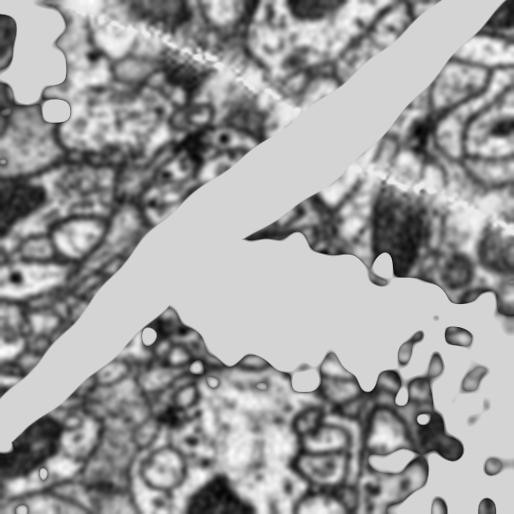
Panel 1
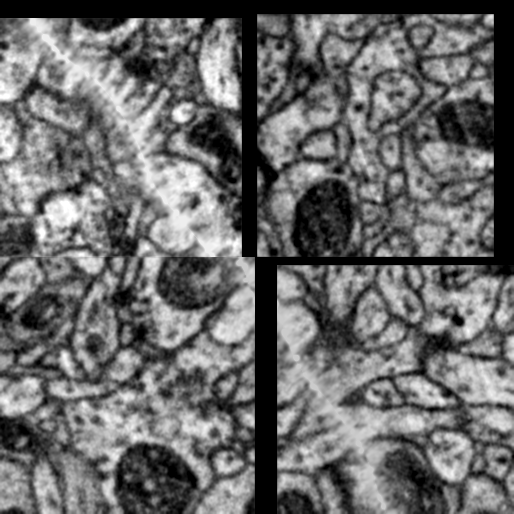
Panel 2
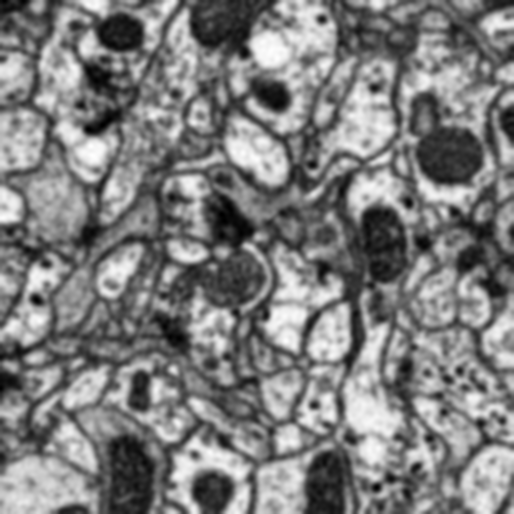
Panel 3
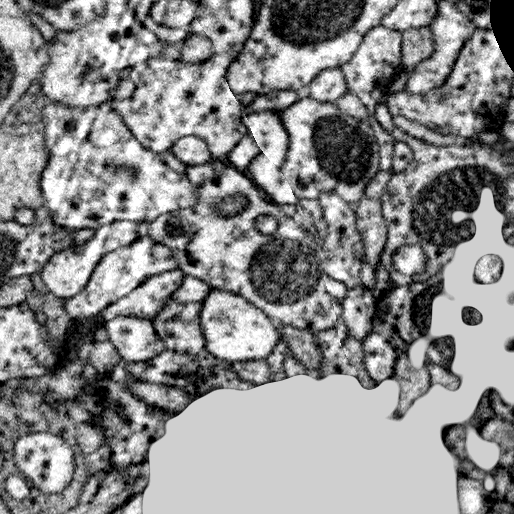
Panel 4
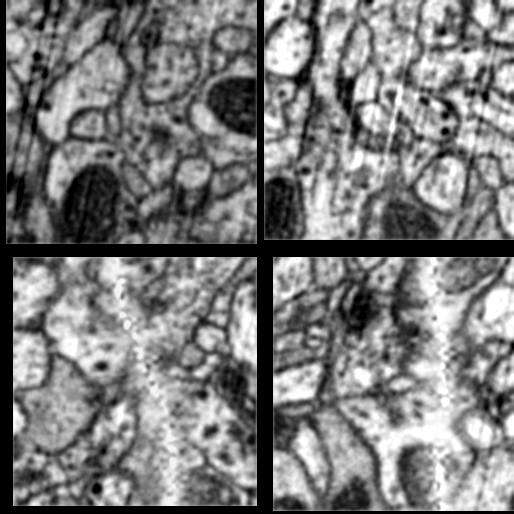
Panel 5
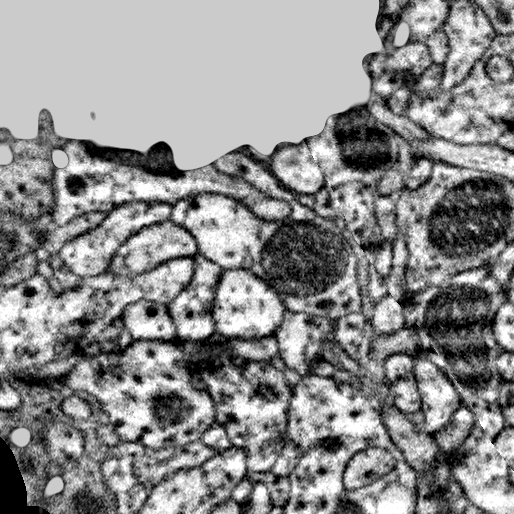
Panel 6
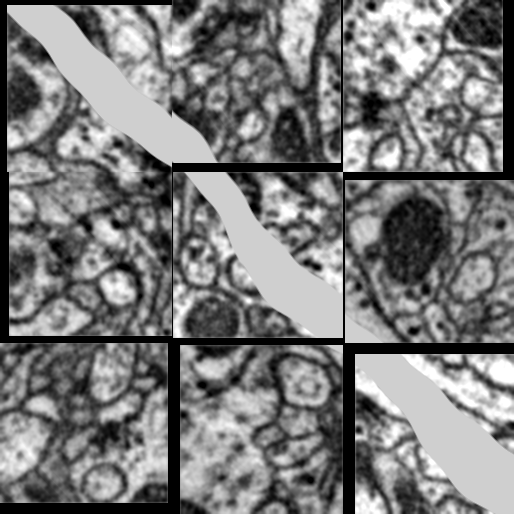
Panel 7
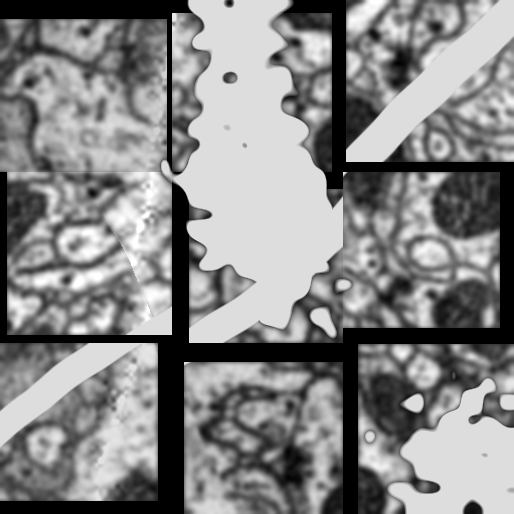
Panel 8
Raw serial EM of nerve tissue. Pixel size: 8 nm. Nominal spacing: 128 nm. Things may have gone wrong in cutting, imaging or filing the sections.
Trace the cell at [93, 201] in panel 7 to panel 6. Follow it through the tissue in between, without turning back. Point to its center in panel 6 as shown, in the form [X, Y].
[22, 181]

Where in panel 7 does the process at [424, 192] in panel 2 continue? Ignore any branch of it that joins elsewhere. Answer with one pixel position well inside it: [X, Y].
[478, 157]

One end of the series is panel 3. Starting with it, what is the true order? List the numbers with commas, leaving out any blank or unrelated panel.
3, 5, 2, 7, 1, 8, 4, 6

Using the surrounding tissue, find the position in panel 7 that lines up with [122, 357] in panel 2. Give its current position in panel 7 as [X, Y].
[137, 396]

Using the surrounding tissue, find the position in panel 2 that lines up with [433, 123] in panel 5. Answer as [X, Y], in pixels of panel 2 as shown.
[441, 404]

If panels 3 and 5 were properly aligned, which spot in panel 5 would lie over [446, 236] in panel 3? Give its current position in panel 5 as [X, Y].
[154, 216]

